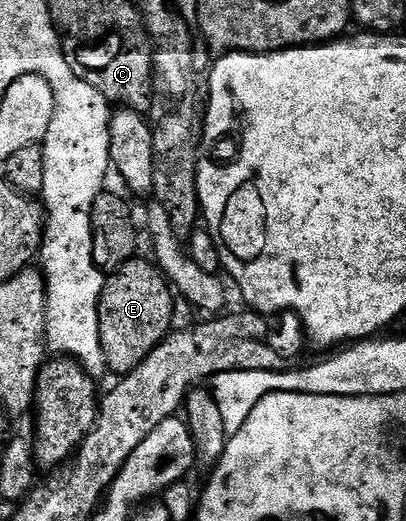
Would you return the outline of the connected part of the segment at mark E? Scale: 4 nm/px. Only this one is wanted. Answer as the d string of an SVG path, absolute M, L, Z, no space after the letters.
M143 256L131 258L125 266L105 277L98 320L105 364L112 374L123 376L134 372L134 368L138 368L142 360L158 348L160 341L168 337L173 329L172 317L176 314L175 301L173 287L160 267L155 261L148 259L147 262Z

